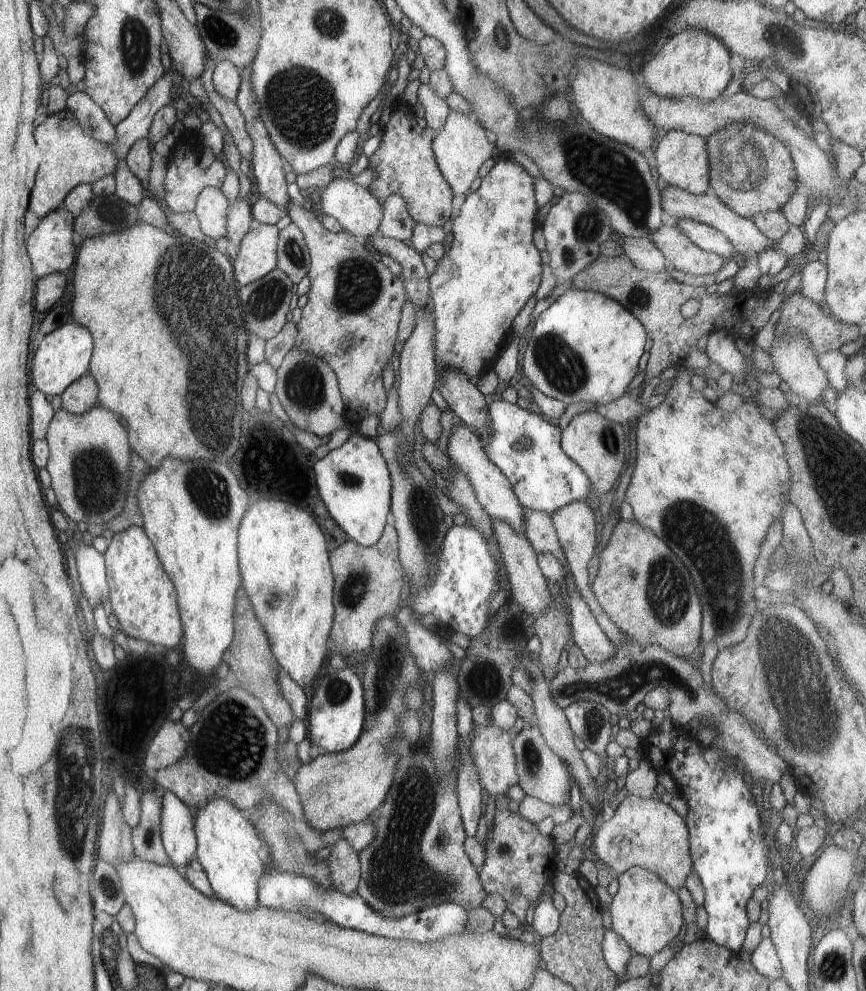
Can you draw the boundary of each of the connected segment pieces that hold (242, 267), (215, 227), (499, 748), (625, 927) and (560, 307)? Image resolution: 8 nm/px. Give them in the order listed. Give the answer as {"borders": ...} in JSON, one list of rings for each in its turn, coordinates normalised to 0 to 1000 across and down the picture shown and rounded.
{"borders":[[[[291,227],[274,246],[275,254],[266,265],[275,290],[283,289],[318,270],[321,232],[316,227]]],[[[239,188],[227,196],[223,215],[234,237],[251,242],[261,238],[260,218],[264,205],[262,200],[253,194],[253,190]]],[[[546,731],[544,741],[546,743],[544,743],[544,751],[542,751],[542,761],[544,761],[544,767],[546,767],[548,777],[551,777],[553,793],[569,805],[576,803],[576,801],[583,802],[589,793],[598,791],[590,740],[570,732],[555,733],[555,731]]],[[[729,874],[710,886],[715,897],[702,915],[706,937],[731,963],[752,966],[766,955],[770,955],[789,934],[784,906],[770,892],[766,892],[759,884],[738,874]]],[[[656,292],[629,311],[610,333],[606,353],[602,359],[602,373],[627,399],[650,406],[654,410],[673,405],[700,408],[717,401],[736,376],[747,341],[744,330],[717,307],[684,294]]]]}

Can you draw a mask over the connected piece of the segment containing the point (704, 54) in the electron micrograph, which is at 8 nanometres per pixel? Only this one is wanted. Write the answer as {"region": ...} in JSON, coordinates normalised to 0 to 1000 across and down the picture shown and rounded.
{"region":[[[789,28],[786,32],[773,36],[755,58],[742,66],[740,74],[747,90],[756,93],[759,97],[803,97],[816,103],[831,97],[843,83],[843,58],[837,44],[828,40],[823,34],[805,28]]]}

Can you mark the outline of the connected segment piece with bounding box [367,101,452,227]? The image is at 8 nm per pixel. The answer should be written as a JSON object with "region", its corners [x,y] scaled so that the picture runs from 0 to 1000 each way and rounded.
{"region":[[[465,102],[452,106],[440,122],[440,132],[442,137],[440,137],[438,148],[425,159],[425,169],[433,172],[433,182],[428,182],[424,192],[438,204],[438,207],[442,206],[442,202],[450,195],[461,196],[468,202],[470,214],[478,225],[509,229],[518,222],[521,216],[522,193],[516,182],[509,177],[498,151],[498,141],[500,141],[502,133],[494,128],[484,129],[477,109]]]}

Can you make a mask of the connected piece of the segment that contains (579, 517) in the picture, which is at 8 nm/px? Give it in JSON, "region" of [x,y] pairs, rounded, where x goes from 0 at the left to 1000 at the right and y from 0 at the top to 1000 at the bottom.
{"region":[[[662,505],[662,507],[657,507],[657,509],[648,511],[648,513],[643,513],[634,523],[636,525],[636,531],[639,531],[639,535],[641,535],[645,551],[648,551],[650,559],[652,560],[655,572],[662,581],[664,593],[669,596],[670,603],[678,609],[680,617],[687,624],[689,630],[692,630],[692,634],[694,634],[696,640],[701,642],[703,648],[709,651],[722,649],[724,643],[715,638],[715,635],[710,633],[703,624],[701,624],[701,621],[694,616],[678,586],[680,585],[680,581],[678,580],[679,567],[687,555],[687,525],[685,523],[685,517],[682,517],[676,507]]]}

